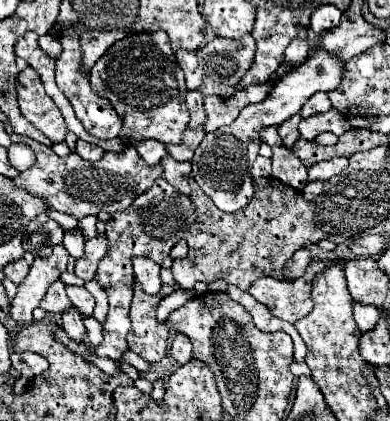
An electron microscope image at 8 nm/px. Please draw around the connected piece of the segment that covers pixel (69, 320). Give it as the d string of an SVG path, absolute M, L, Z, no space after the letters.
M75 308L65 312L65 316L61 316L61 328L65 330L65 334L71 340L75 340L75 342L83 342L85 340L85 326L83 326L81 314Z

